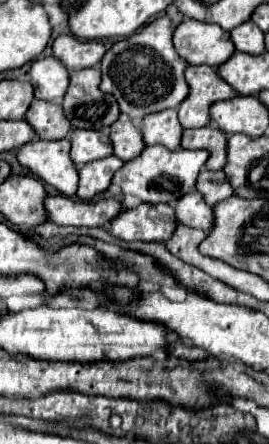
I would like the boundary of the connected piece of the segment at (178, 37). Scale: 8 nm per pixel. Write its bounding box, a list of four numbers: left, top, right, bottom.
[173,19,233,65]

